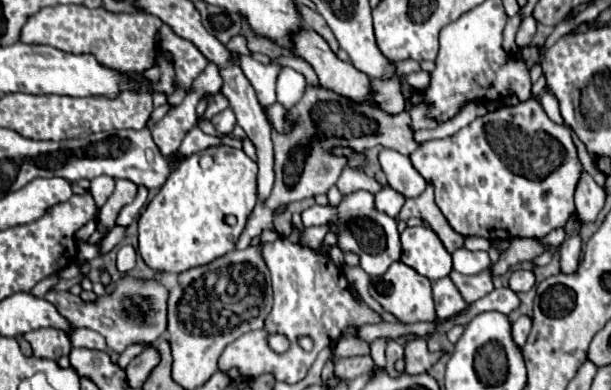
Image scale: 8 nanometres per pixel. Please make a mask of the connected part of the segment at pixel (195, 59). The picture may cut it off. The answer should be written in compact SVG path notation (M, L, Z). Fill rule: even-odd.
M162 25L162 29L158 31L158 43L160 43L162 49L170 51L173 56L177 88L174 91L174 95L168 97L168 103L174 107L174 105L182 103L182 99L186 97L187 90L192 85L192 81L208 65L208 59L198 51L198 47L194 43L178 37L166 25Z

